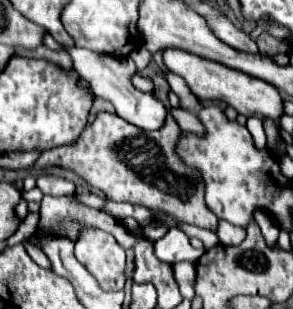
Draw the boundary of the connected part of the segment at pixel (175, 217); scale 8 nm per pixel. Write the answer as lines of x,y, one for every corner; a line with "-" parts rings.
99,112
93,124
83,130
83,138
67,146
45,150
35,166
45,168
49,164
59,164
65,168
73,168
85,178
91,188
101,188
107,200
141,204
169,214
159,216
159,220
167,222
169,226
177,226
177,222
187,222
199,228
215,230
215,222
219,220
205,204
205,184
203,178
199,178
201,172
193,166
187,166
179,158
179,138
181,128
171,114
167,116
167,126
163,126
163,130
145,132
137,126
131,126
113,112

